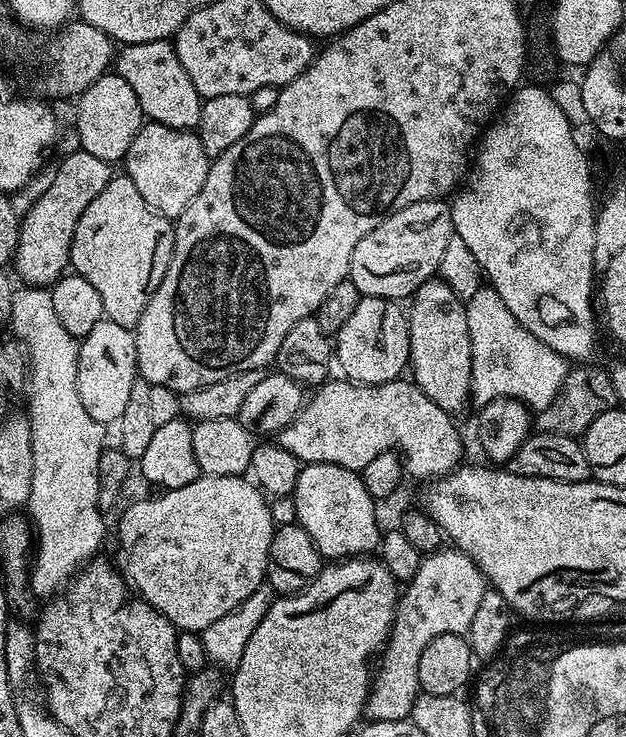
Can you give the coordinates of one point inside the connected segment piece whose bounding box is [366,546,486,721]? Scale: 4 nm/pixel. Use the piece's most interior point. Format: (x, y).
(443, 597)

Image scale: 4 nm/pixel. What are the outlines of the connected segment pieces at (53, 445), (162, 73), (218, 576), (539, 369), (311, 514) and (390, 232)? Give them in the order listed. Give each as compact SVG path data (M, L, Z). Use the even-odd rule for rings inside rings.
M44 286L17 287L12 293L10 314L11 335L19 341L26 353L26 415L34 450L34 474L30 478L30 498L26 505L26 512L34 529L34 559L30 564L32 591L37 597L51 598L67 588L68 581L99 553L96 551L104 540L106 516L100 511L100 455L106 450L106 428L90 418L82 406L78 394L80 345L77 337L72 336L66 326L62 326L58 313L54 310L51 291Z
M168 40L123 45L114 60L115 75L130 82L130 90L138 97L145 117L151 123L194 130L200 125L202 98L190 82L190 74L178 61L175 45Z
M201 474L190 486L169 488L128 505L119 516L115 567L140 597L178 630L202 633L212 622L246 602L265 583L274 531L272 510L265 493L243 475Z
M481 286L474 298L466 301L466 326L470 326L470 354L472 355L471 403L483 406L495 400L521 400L529 409L539 410L550 406L554 395L552 379L557 379L552 364L562 358L534 334L526 330L506 310L506 302L490 286ZM528 368L532 371L532 384L528 384Z
M305 463L298 474L298 486L291 499L296 504L297 521L306 534L310 534L321 557L339 562L364 558L379 549L382 527L376 521L378 504L366 490L359 471L334 464Z
M443 199L414 202L378 222L350 258L348 275L363 296L377 296L397 302L411 297L440 271L442 253L453 235L452 210Z

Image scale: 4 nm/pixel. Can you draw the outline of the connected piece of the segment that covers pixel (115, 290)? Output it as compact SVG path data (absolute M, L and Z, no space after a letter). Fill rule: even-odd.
M126 174L113 175L106 190L78 218L72 235L71 271L98 290L107 319L135 329L148 297L158 290L158 282L162 282L166 266L170 266L175 233L173 221L155 212Z

